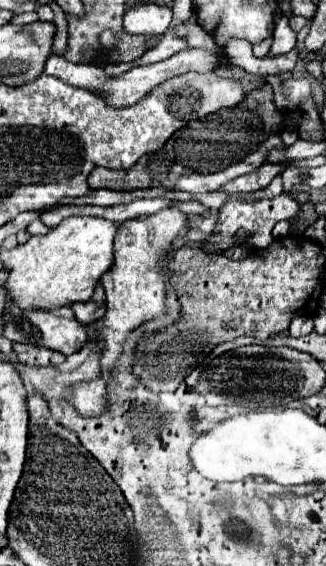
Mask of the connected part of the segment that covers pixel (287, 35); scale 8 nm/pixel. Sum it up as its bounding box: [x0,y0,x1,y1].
[267,18,297,56]

